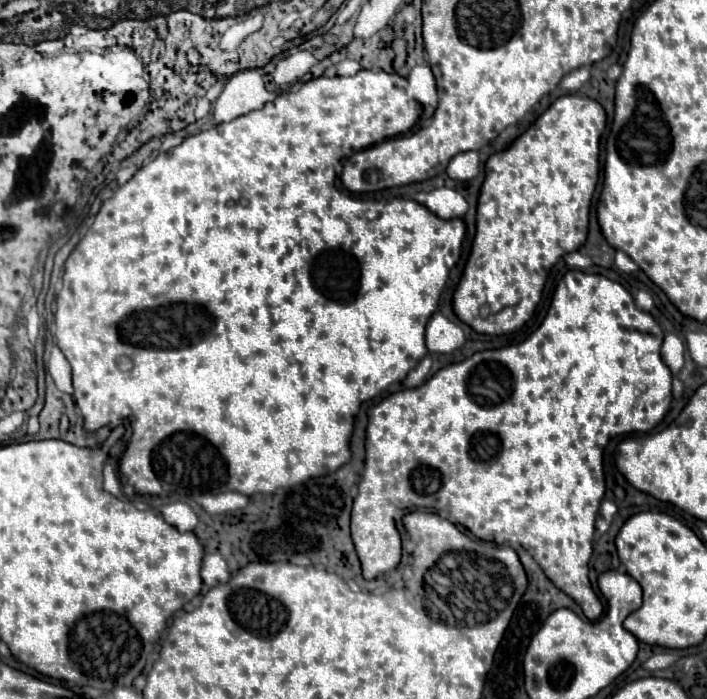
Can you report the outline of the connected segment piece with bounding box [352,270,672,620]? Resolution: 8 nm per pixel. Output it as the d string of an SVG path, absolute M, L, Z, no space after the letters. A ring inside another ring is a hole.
M570 270L564 274L564 278L556 286L544 322L524 342L520 342L516 346L498 348L498 350L476 352L472 358L468 358L464 362L444 366L430 380L426 380L422 386L418 386L414 390L400 390L400 392L384 398L380 404L372 406L368 410L368 428L366 428L366 444L364 444L366 446L364 472L362 472L362 478L358 484L358 496L354 498L354 506L352 506L352 540L356 546L358 558L362 562L364 578L372 580L380 574L394 570L402 558L400 534L394 526L394 508L396 510L400 510L404 506L408 510L412 510L416 506L420 506L420 508L436 506L438 510L450 508L450 516L454 518L454 522L468 528L480 540L488 540L488 542L496 542L496 544L518 542L520 546L524 546L530 552L530 556L542 566L544 574L554 582L554 586L558 586L562 592L570 594L570 598L574 598L580 604L580 608L584 610L588 620L598 620L602 616L602 602L598 600L598 596L594 594L594 590L590 586L588 560L592 556L594 520L596 520L598 508L604 498L602 450L608 444L608 440L618 434L642 433L652 430L654 426L660 424L660 420L668 412L670 400L672 400L672 372L660 358L662 340L664 340L662 328L654 322L654 318L648 312L640 310L634 304L634 298L630 296L630 292L624 286L620 286L618 282L612 282L600 274L586 274L582 270ZM424 464L430 468L436 468L442 478L440 490L436 494L418 494L412 486L412 472Z

